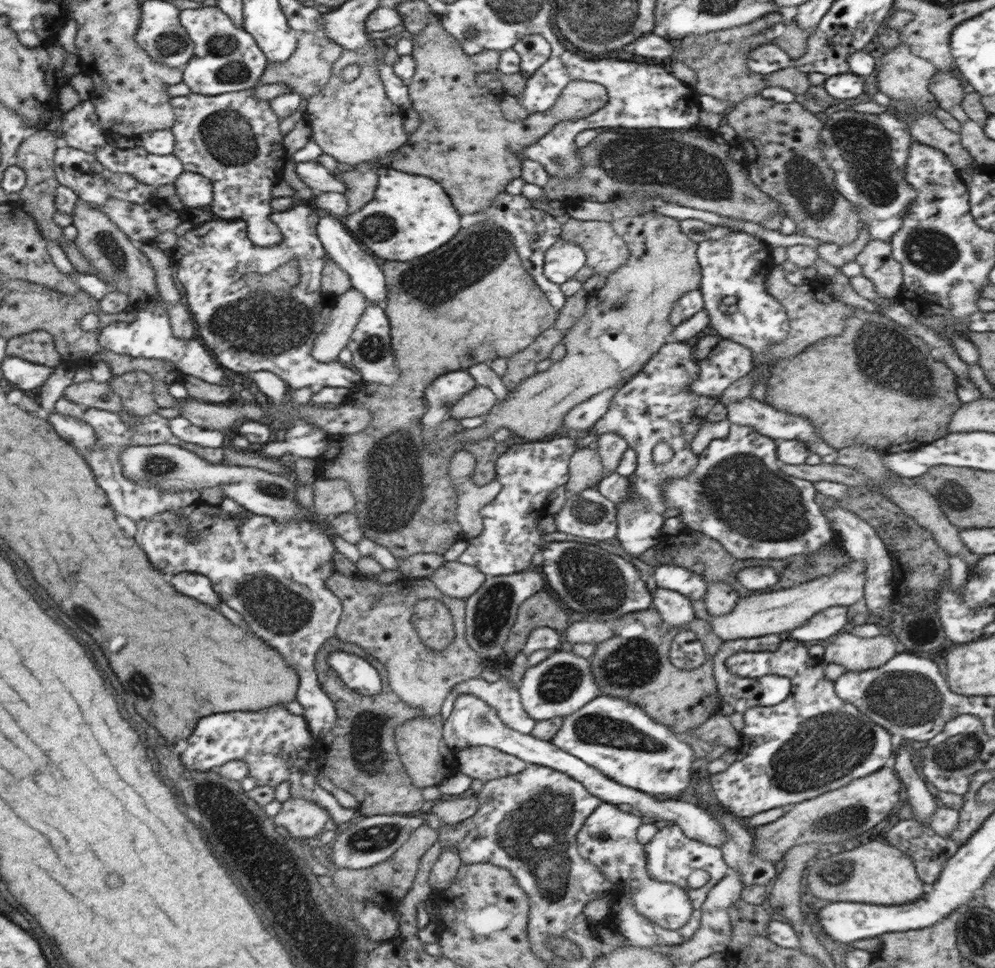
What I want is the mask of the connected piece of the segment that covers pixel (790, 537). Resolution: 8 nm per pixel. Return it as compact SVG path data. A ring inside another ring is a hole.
M732 423L726 438L711 440L708 448L698 454L698 466L692 474L668 480L662 486L666 505L668 508L680 510L676 517L684 521L684 526L720 542L733 560L783 560L796 554L808 556L816 552L822 544L828 544L832 550L836 550L834 541L836 543L837 533L830 528L830 523L821 510L814 483L786 474L781 469L775 439L756 431L750 425Z

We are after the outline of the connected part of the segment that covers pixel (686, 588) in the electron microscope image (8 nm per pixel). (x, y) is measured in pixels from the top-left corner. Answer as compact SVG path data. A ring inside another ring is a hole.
M663 564L655 567L653 577L658 588L674 590L686 596L692 602L705 599L707 583L704 581L704 576L696 574L687 568Z

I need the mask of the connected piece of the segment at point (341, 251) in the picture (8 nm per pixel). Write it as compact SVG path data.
M325 211L319 216L316 232L329 259L332 259L342 270L349 274L353 288L365 294L369 304L378 304L385 311L386 300L388 300L388 297L386 297L388 296L388 287L386 287L386 281L384 281L382 267L376 263L376 260L370 254L364 252L365 248L353 238L343 220Z

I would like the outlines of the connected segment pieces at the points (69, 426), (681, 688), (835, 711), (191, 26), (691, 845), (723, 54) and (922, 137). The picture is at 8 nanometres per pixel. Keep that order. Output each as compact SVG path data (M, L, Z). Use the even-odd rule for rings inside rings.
M55 410L50 412L48 422L54 426L54 430L58 430L58 434L62 434L62 438L66 438L68 442L80 444L80 448L84 448L84 450L92 447L98 439L94 428L84 422L82 418L62 415Z
M653 608L626 614L616 622L614 637L598 643L590 656L600 694L638 703L655 722L665 724L678 734L696 731L718 712L719 696L712 664L710 668L702 666L692 672L682 672L669 660L672 641L680 632L692 628L692 624L668 624Z
M785 636L774 652L734 654L725 662L733 675L744 678L760 678L766 674L786 676L790 679L790 694L778 705L755 706L743 712L745 726L737 747L737 760L723 772L711 774L711 790L720 804L739 817L751 817L764 810L810 801L824 793L846 786L855 778L864 777L886 767L893 760L894 746L891 734L875 724L849 702L840 699L834 691L834 681L826 678L824 659L810 656L807 644Z
M215 5L182 10L181 24L186 27L194 46L198 46L198 58L182 68L190 92L216 96L246 90L259 84L268 63L266 55L258 48L257 39L250 36L249 31L236 28L220 7Z
M676 823L658 829L658 832L652 837L652 840L647 845L644 845L644 850L646 852L646 869L648 877L660 883L674 883L680 885L680 887L684 887L693 904L693 913L691 914L691 917L684 926L681 926L678 929L678 932L682 934L682 938L685 938L685 940L672 940L672 942L666 942L666 944L680 945L682 942L686 942L689 938L692 938L696 930L700 928L702 916L701 906L706 900L708 891L711 888L714 888L722 878L726 877L731 872L731 869L726 865L726 861L723 859L721 848L688 838ZM696 869L704 870L705 872L708 872L708 875L710 876L708 882L702 886L702 888L697 889L690 888L687 883L687 878L690 876L690 873Z
M779 12L766 13L756 21L732 27L730 29L709 32L703 35L685 36L679 42L678 56L675 60L684 61L692 70L696 71L697 81L693 88L701 95L708 95L723 102L731 102L733 106L739 104L746 97L760 95L760 91L766 87L782 87L795 95L804 94L810 81L808 75L801 73L795 66L783 68L770 74L758 74L748 68L747 60L750 50L774 43L790 58L796 62L806 51L808 37L816 31L817 26L802 30L795 20L784 20Z
M901 42L895 48L886 49L880 56L880 60L878 60L878 76L876 78L879 91L888 98L897 100L898 111L905 112L913 118L910 135L915 141L944 152L958 172L971 172L976 162L962 147L961 135L945 128L942 122L935 117L934 111L938 107L936 107L934 94L929 90L934 74L936 74L934 63L915 55L910 51L910 45Z

